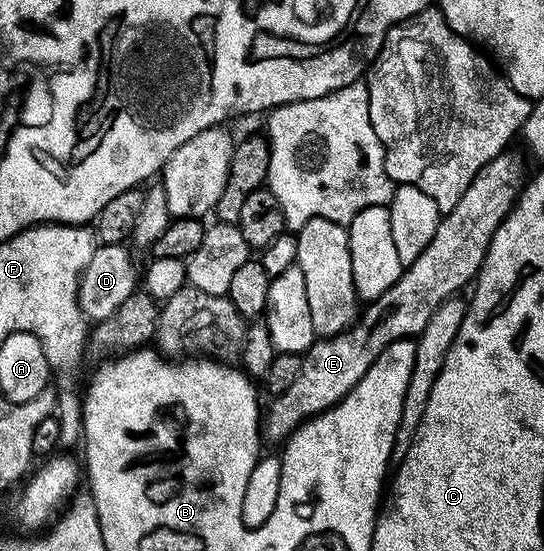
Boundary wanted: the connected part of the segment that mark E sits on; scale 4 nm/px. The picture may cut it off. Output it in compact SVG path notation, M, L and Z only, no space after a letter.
M514 150L501 152L488 162L488 166L479 170L468 190L464 190L464 198L460 198L460 202L456 202L456 206L449 208L439 219L432 240L421 250L420 256L411 265L403 267L399 280L379 297L371 299L346 331L329 338L315 339L314 345L302 356L296 382L281 396L271 399L267 408L265 405L260 420L260 432L265 439L267 436L272 443L281 445L310 417L339 404L352 386L368 374L387 346L397 340L417 338L439 306L448 297L459 295L463 291L461 288L466 283L467 287L477 277L502 219L522 195L525 172L521 158Z

